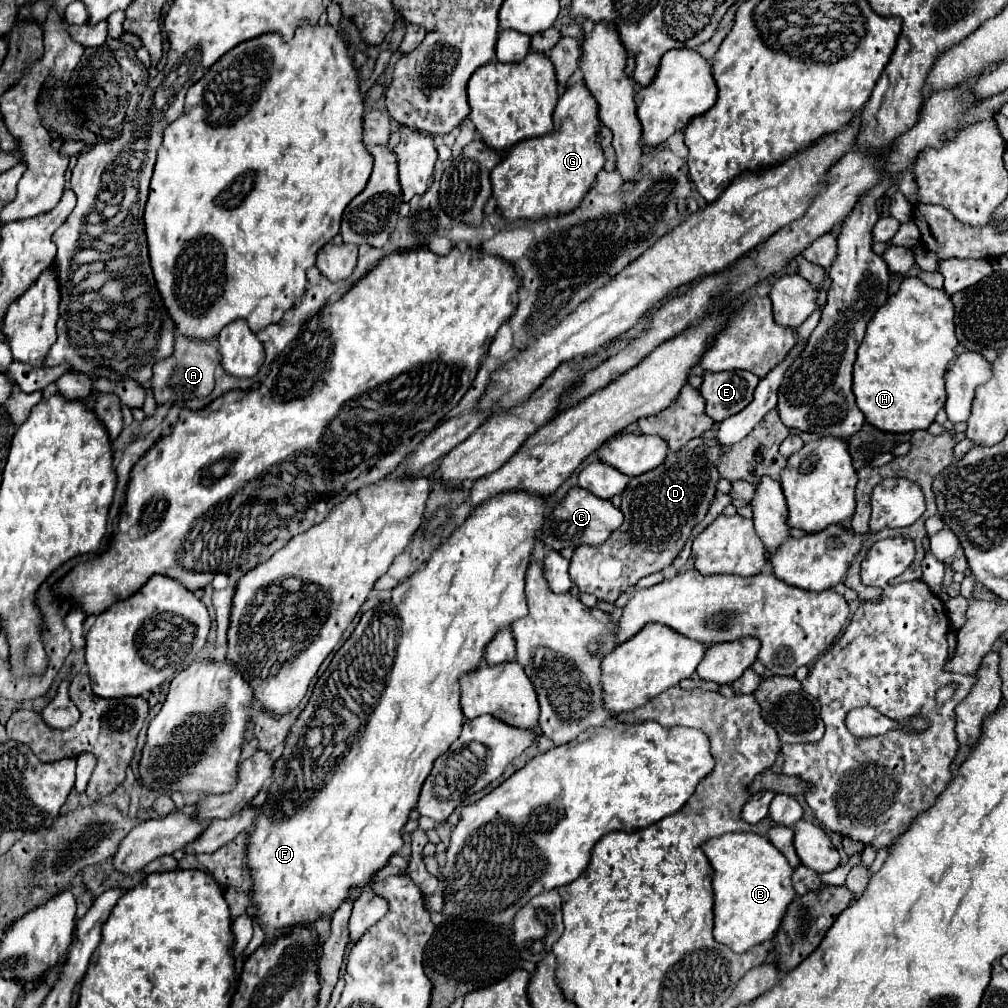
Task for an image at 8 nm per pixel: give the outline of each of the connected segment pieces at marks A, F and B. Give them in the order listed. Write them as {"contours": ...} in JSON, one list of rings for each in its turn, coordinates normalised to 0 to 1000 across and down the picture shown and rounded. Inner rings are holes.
{"contours":[[[[175,333],[173,351],[153,361],[151,385],[155,399],[161,401],[167,397],[175,399],[192,393],[206,393],[212,385],[212,367],[216,361],[218,361],[218,351],[216,351],[216,343],[212,343],[212,337],[202,339],[202,337],[188,337],[187,333]]],[[[518,486],[496,488],[494,492],[488,492],[486,496],[482,496],[478,502],[470,504],[468,510],[460,516],[460,520],[454,522],[444,532],[444,536],[429,548],[429,552],[421,558],[421,562],[417,565],[413,565],[407,573],[399,575],[389,585],[387,595],[383,595],[377,601],[359,609],[349,631],[331,649],[327,661],[315,673],[302,706],[296,710],[294,718],[290,720],[290,734],[288,734],[288,728],[284,732],[282,746],[274,756],[272,772],[268,776],[266,794],[260,798],[256,812],[254,812],[254,823],[246,831],[246,859],[250,865],[250,873],[252,873],[250,895],[254,901],[254,909],[258,911],[258,917],[264,925],[264,933],[272,933],[274,925],[280,927],[282,921],[288,921],[292,917],[312,915],[317,909],[327,909],[343,893],[347,879],[361,879],[363,875],[367,875],[371,865],[375,865],[375,861],[379,861],[385,855],[385,851],[397,843],[397,839],[399,839],[397,823],[405,815],[405,808],[415,796],[417,782],[419,782],[423,770],[427,768],[431,754],[437,748],[440,748],[446,742],[446,738],[454,734],[454,730],[458,726],[460,706],[456,700],[456,671],[464,671],[466,667],[470,667],[476,661],[486,635],[498,623],[506,621],[514,613],[520,613],[524,607],[522,593],[520,593],[520,569],[522,569],[526,556],[528,556],[532,528],[538,526],[542,510],[548,504],[550,502],[546,500],[544,492],[534,494],[534,492],[530,492],[526,488],[518,488]]],[[[746,825],[718,827],[710,833],[702,833],[696,843],[708,861],[708,931],[726,940],[728,944],[742,944],[746,938],[766,935],[776,917],[782,897],[792,889],[786,879],[788,861],[780,857],[780,849],[776,849],[776,845],[772,845],[764,837],[764,833],[760,833],[760,829]]]]}

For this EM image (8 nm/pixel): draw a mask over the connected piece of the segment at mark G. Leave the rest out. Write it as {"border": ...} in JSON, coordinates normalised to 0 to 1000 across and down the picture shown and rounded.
{"border":[[[579,83],[563,87],[552,103],[550,129],[508,145],[486,175],[488,194],[500,218],[536,218],[571,208],[599,165],[599,151],[591,139],[593,127],[593,103],[583,87]]]}

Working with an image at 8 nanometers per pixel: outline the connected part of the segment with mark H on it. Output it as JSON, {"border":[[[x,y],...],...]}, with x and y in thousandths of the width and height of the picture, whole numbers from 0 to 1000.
{"border":[[[899,276],[893,288],[863,315],[859,333],[847,359],[847,393],[859,417],[877,429],[919,427],[938,399],[937,371],[948,357],[950,335],[946,329],[946,302],[937,286],[923,286],[913,276]]]}

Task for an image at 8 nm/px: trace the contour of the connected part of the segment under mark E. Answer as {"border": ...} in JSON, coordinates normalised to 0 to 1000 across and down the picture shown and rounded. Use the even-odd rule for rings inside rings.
{"border":[[[742,367],[724,369],[700,369],[694,383],[694,391],[700,397],[700,411],[708,419],[716,419],[726,411],[732,411],[746,397],[752,373]]]}

